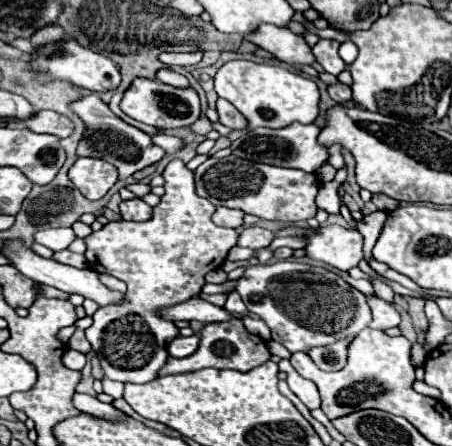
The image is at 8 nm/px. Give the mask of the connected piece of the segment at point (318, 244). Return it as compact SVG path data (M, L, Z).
M325 226L317 234L305 236L309 240L305 252L309 258L325 262L339 270L349 270L363 258L363 236L351 228Z

